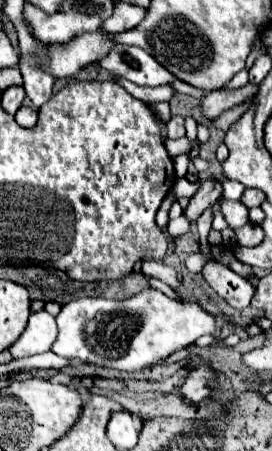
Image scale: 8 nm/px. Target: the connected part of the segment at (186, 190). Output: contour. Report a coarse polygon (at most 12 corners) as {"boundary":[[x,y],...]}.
{"boundary":[[178,179],[174,185],[176,199],[190,199],[198,189],[198,183]]}

